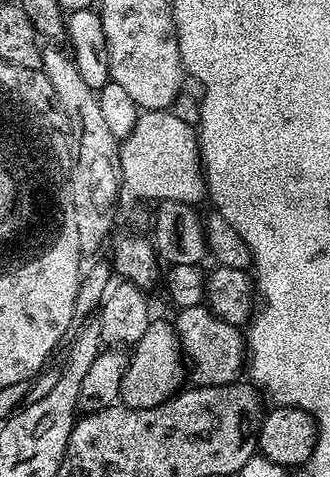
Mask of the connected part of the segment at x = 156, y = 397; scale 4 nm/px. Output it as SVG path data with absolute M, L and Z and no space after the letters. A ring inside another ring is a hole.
M153 321L149 329L145 329L143 336L133 345L121 381L119 398L124 407L133 409L156 407L170 399L184 386L183 379L185 383L185 360L174 326L170 322Z

